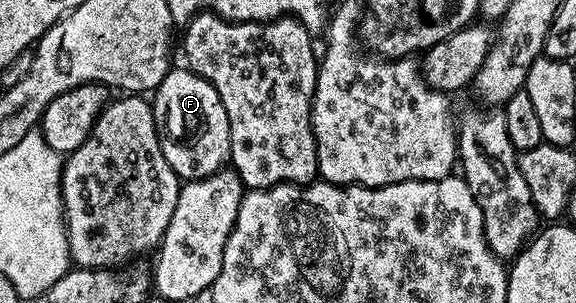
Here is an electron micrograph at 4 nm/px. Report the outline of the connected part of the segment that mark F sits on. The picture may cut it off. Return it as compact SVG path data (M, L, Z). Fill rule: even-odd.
M172 68L162 84L156 86L150 101L158 140L162 144L162 156L166 156L166 164L174 168L180 179L205 178L225 169L232 156L230 120L214 84L193 70Z

